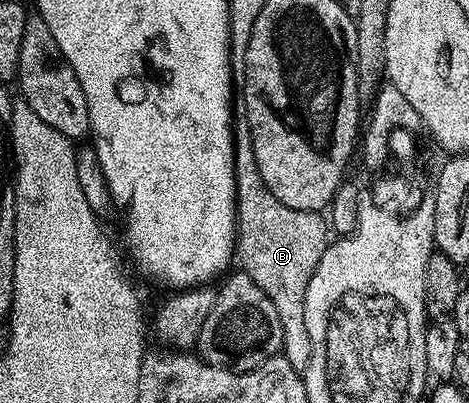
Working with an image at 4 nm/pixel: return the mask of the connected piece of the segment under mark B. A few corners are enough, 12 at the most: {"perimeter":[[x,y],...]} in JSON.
{"perimeter":[[234,129],[236,259],[268,293],[281,358],[312,357],[304,297],[328,246],[317,211],[264,185]]}

